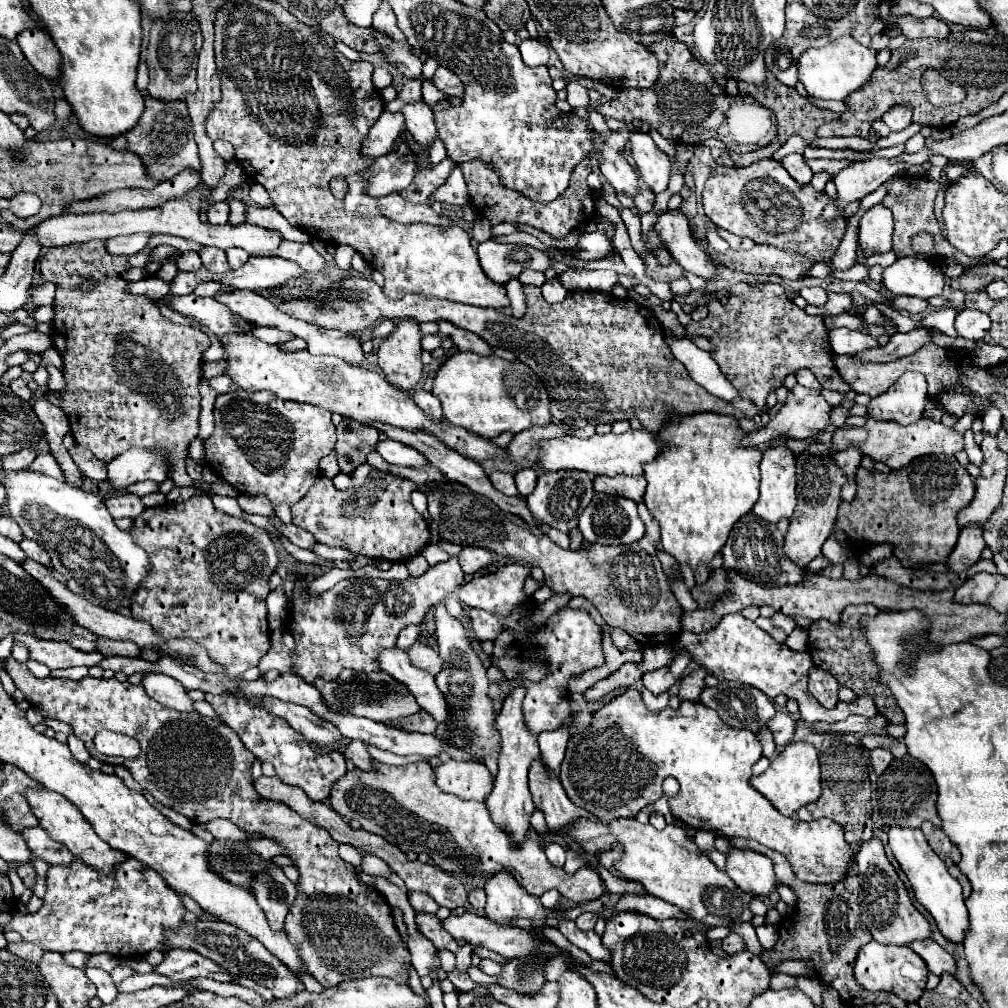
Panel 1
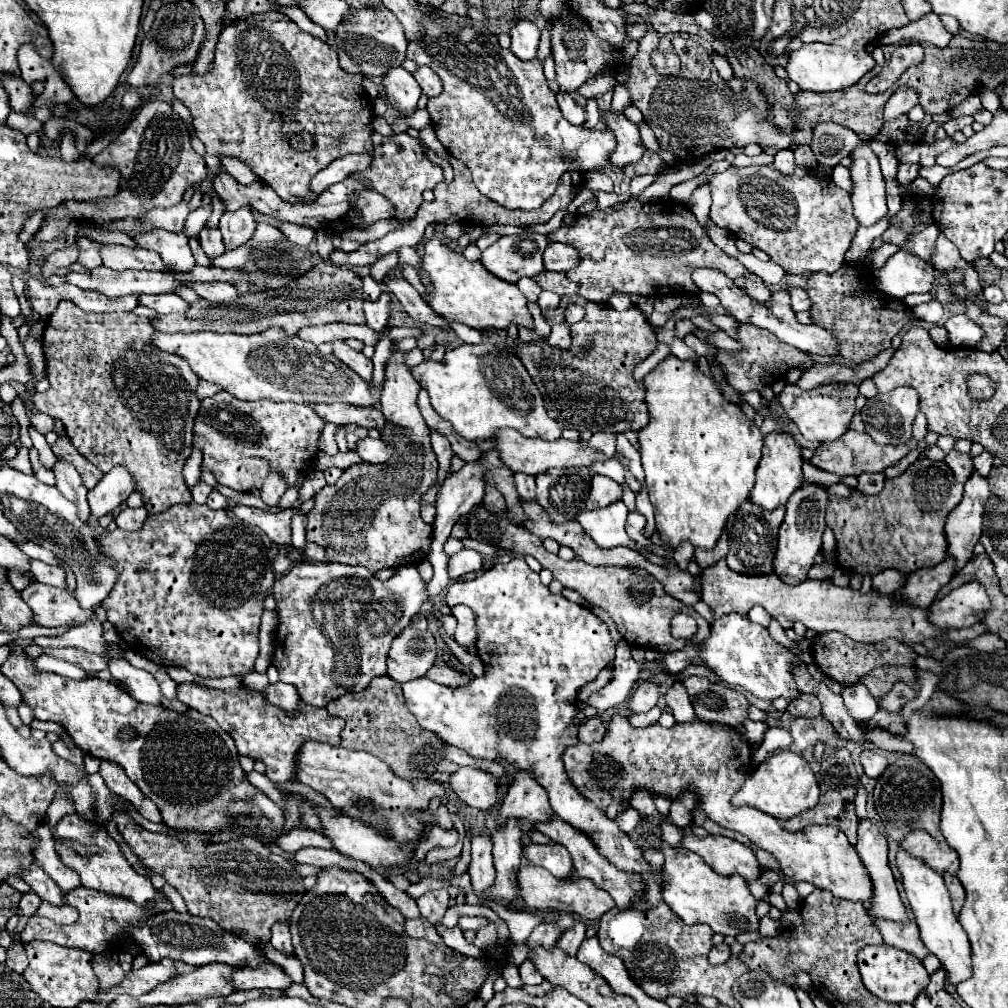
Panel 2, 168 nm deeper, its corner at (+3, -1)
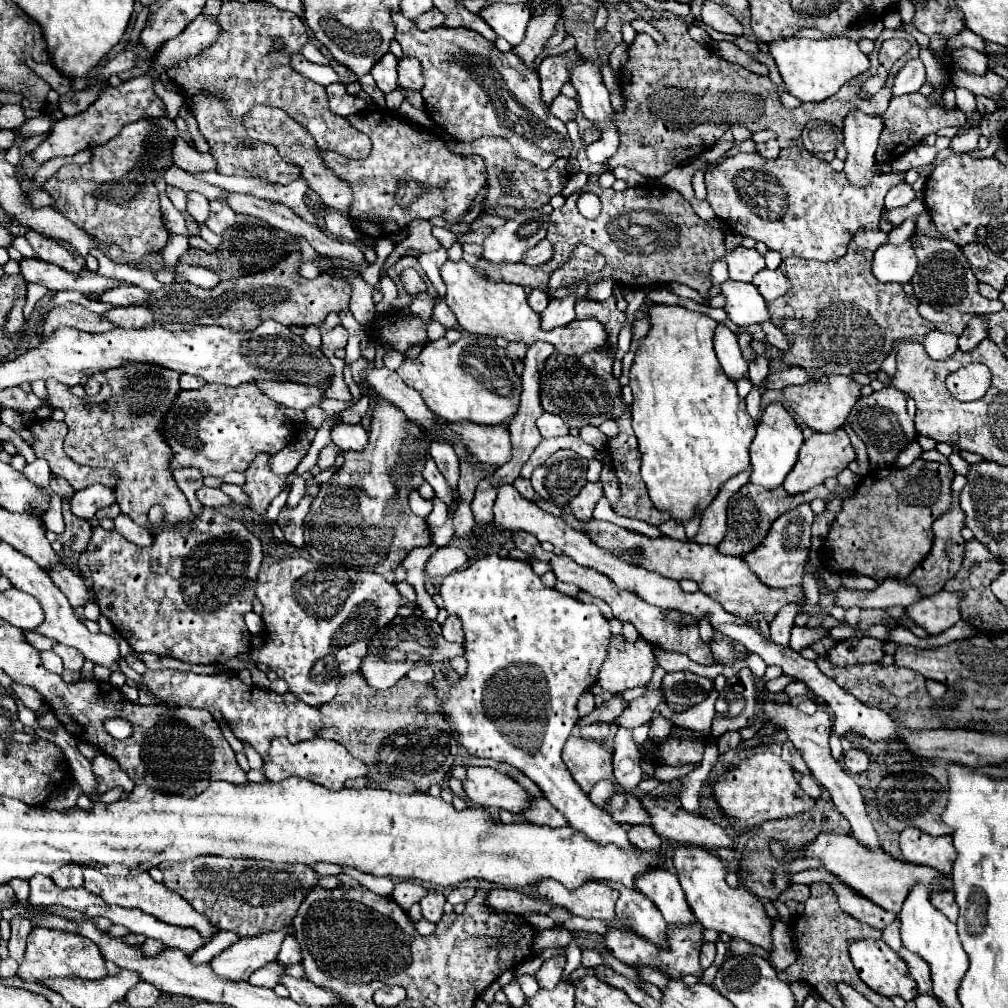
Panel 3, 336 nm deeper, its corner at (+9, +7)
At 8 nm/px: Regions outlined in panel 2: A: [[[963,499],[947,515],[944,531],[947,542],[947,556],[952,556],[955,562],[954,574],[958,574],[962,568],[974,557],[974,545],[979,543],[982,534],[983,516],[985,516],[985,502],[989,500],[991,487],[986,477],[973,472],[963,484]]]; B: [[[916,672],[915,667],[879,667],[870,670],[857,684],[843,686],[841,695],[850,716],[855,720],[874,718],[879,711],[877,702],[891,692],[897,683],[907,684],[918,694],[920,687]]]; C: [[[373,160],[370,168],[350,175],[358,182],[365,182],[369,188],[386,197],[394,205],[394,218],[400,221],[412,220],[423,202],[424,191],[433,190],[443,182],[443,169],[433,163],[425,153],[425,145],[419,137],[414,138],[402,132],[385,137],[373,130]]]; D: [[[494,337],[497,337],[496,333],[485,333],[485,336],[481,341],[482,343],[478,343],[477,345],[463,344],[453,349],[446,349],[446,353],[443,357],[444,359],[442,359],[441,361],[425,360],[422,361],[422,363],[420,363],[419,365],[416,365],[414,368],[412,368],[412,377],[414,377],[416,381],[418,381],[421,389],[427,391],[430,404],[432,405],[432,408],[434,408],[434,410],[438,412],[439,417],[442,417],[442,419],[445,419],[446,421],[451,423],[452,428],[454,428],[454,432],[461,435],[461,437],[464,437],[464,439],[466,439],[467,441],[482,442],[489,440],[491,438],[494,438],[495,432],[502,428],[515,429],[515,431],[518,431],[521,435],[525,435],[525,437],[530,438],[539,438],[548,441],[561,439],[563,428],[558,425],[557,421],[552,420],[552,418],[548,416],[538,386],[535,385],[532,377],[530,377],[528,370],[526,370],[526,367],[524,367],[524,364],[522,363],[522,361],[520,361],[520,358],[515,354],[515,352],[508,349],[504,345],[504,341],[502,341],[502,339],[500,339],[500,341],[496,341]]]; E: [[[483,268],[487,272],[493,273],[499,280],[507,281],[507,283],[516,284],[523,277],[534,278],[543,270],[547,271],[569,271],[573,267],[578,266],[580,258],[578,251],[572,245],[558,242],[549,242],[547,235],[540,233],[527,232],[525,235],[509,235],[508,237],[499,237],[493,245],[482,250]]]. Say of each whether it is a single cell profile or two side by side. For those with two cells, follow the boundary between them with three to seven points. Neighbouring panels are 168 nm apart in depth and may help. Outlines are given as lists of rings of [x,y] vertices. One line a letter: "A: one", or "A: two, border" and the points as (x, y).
A: one
B: two, border (857, 683), (860, 682), (876, 702)
C: one
D: one
E: two, border (549, 242), (542, 253), (542, 263), (545, 269)

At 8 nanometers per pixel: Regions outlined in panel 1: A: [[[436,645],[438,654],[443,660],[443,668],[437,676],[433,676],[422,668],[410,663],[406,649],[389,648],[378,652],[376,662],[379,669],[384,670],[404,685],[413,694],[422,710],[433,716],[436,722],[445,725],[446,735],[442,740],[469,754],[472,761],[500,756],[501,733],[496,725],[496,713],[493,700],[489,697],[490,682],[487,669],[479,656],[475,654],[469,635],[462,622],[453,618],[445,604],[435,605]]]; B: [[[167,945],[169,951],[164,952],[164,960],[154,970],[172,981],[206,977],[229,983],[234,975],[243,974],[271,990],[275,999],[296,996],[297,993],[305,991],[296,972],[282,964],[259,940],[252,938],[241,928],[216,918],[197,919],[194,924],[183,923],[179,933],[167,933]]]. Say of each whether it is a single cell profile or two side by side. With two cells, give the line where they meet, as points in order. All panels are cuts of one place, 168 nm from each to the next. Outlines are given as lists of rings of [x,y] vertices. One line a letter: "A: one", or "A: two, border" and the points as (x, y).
A: two, border (435, 676), (436, 687), (444, 698), (447, 707), (448, 721), (446, 725)
B: two, border (170, 949), (173, 947), (193, 949), (212, 959), (233, 975)

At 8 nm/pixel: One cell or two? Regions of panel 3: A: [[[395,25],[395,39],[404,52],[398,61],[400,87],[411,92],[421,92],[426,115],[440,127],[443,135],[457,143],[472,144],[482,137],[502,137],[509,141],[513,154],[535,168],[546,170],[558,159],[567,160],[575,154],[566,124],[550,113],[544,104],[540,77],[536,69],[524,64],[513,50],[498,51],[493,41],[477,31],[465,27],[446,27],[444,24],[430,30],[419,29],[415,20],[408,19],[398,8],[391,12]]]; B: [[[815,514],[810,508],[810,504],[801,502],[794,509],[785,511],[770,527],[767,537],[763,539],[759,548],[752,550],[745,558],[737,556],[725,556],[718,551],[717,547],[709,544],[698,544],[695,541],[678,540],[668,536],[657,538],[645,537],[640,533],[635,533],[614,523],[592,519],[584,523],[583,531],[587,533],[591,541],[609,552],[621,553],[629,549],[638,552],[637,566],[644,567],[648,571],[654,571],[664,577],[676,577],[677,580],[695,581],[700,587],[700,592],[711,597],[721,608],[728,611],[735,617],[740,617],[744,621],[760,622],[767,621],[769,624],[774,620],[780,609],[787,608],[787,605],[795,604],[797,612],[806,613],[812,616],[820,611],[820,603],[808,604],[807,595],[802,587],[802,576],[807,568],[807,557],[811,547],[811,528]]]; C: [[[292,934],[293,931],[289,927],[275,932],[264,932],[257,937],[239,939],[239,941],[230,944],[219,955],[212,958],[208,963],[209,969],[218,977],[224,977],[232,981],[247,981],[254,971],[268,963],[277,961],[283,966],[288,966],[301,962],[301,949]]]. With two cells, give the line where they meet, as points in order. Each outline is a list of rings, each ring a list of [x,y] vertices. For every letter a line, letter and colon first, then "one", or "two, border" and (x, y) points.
A: two, border (404, 56), (413, 56), (422, 66), (423, 87), (421, 91)
B: two, border (744, 558), (743, 560), (749, 568), (768, 585), (787, 587), (792, 584), (801, 584)
C: two, border (291, 935), (287, 934), (280, 941), (276, 960)

